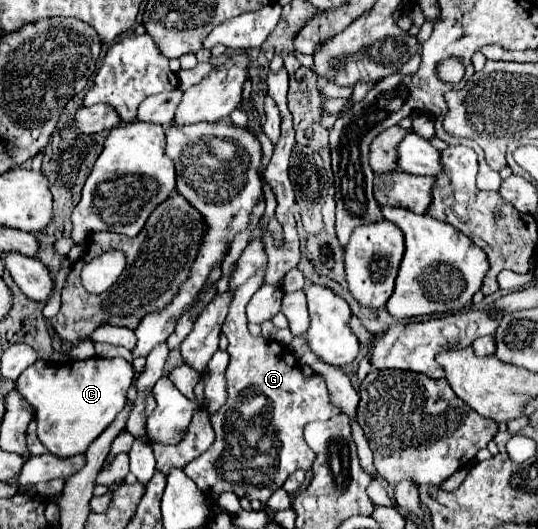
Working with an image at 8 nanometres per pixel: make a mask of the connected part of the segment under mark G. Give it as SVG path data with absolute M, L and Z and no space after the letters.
M255 239L245 247L237 261L237 269L229 279L229 293L233 299L223 323L223 333L229 339L227 351L231 355L231 363L225 373L227 401L211 415L211 425L217 435L213 445L189 463L189 477L207 493L211 511L219 511L215 499L223 491L259 499L259 495L273 495L281 489L293 471L311 469L315 453L303 439L303 427L309 421L331 419L341 413L329 403L325 379L317 373L305 379L289 347L265 337L251 337L245 319L245 305L263 285L265 263L267 259L261 239Z

